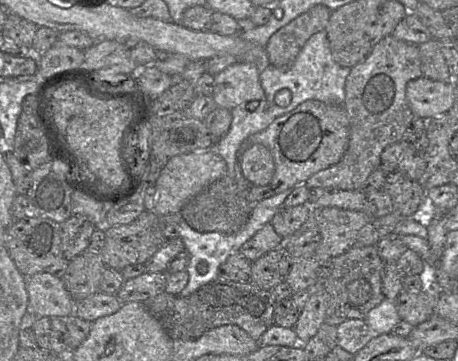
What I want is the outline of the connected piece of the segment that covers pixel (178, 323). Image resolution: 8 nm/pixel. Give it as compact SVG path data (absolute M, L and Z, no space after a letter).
M217 278L186 297L162 292L143 302L172 340L195 340L205 332L223 325L236 325L258 341L274 325L275 298L253 282Z

